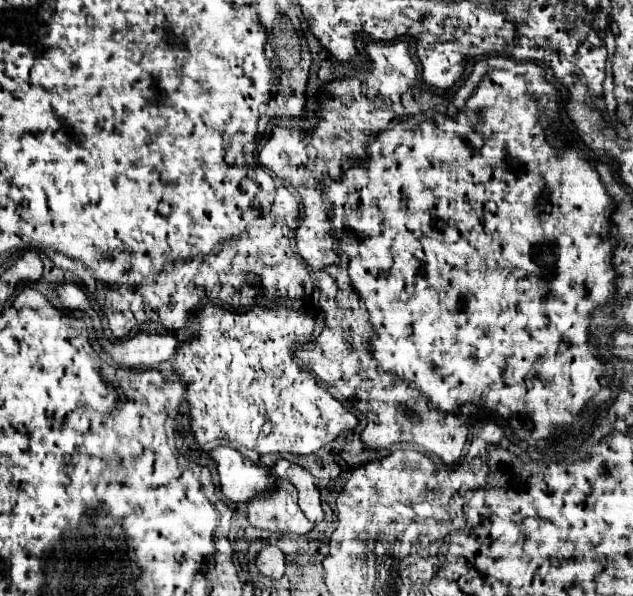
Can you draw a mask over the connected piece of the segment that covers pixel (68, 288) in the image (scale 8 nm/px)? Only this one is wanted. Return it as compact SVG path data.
M58 283L54 287L54 291L66 307L70 307L70 309L90 309L88 297L74 283Z

